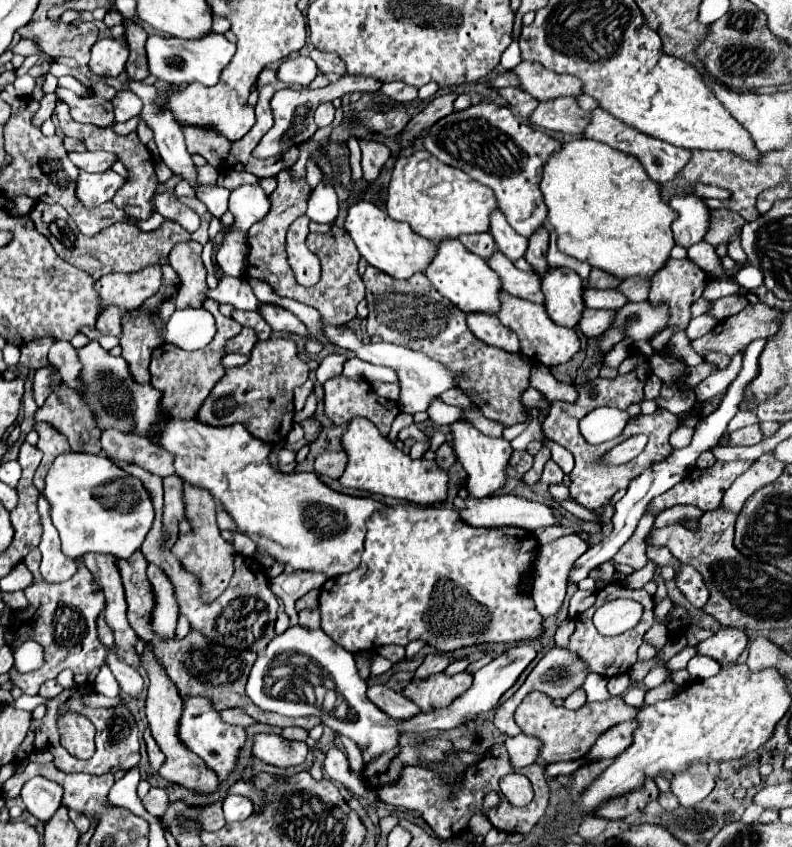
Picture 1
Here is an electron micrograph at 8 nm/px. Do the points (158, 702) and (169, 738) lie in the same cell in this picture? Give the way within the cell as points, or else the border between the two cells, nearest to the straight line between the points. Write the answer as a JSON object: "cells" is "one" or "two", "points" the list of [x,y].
{"cells":"one","points":[[168,726]]}

